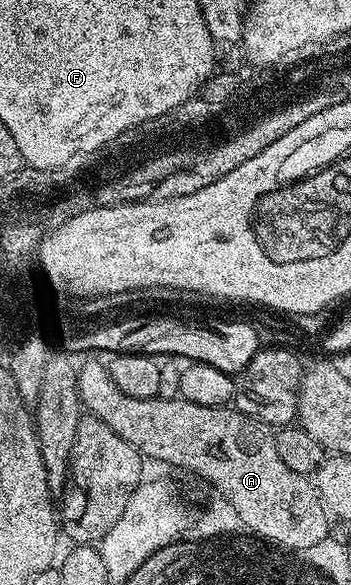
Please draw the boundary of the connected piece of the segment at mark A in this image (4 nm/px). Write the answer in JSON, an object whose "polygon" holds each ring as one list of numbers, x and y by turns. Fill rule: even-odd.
{"polygon":[[99,368,95,378,80,381,79,397,82,405,87,406,94,417,100,418,121,440,131,442,144,459,152,458,155,462,168,462,171,466,184,466,191,474,197,474,204,478,212,486,214,493,221,496,233,506,238,521,242,525,255,526,259,530,259,538,276,542,277,545,285,546,285,540,293,540,293,518,287,510,303,510,311,504,323,504,319,492,313,485,310,477,293,472,288,468,281,456,277,456,277,444,275,435,264,423,257,418,250,418,240,410,226,406,202,406,193,404,189,400,177,397,175,399,134,398,125,396,113,384,110,374,106,369]]}

